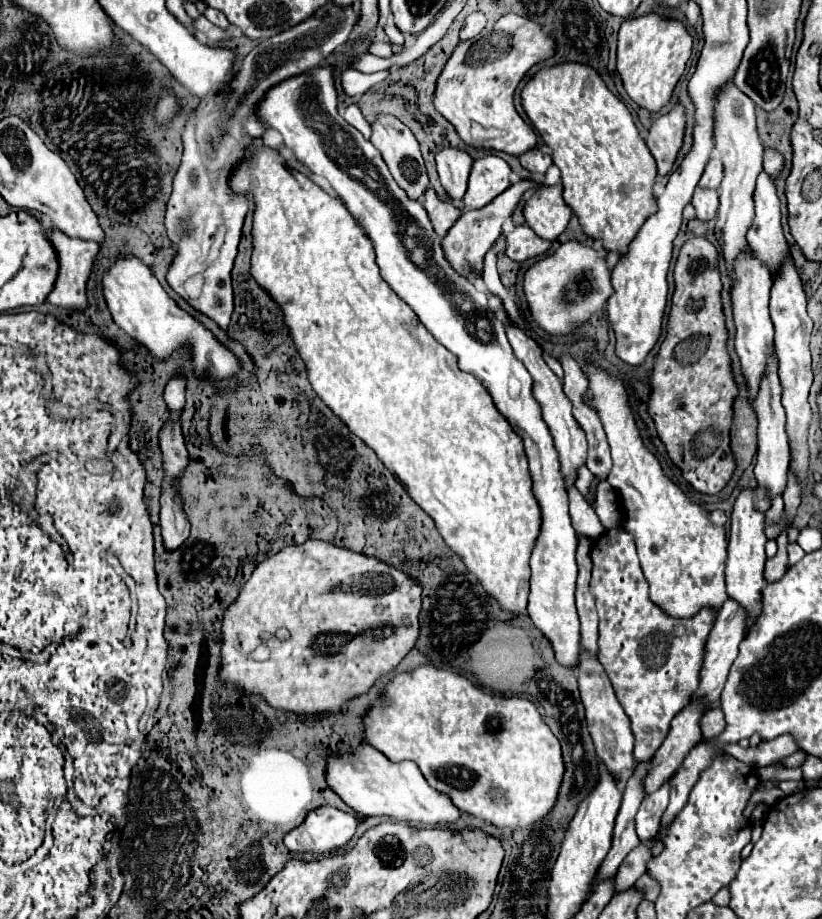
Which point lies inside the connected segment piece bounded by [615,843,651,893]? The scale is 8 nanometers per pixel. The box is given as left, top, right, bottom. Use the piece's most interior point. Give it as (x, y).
(633, 867)

